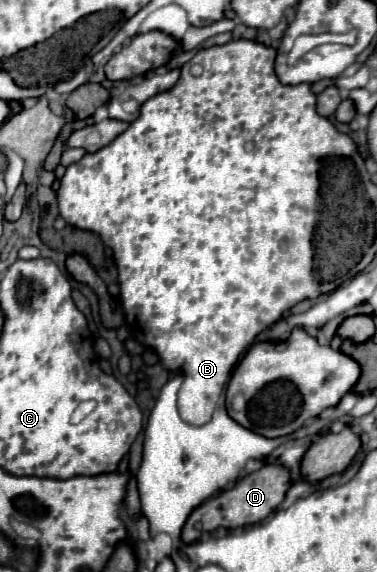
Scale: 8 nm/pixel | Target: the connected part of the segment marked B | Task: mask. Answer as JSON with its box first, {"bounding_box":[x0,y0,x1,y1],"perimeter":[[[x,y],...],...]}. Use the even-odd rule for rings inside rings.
{"bounding_box":[58,39,356,425],"perimeter":[[[238,39],[238,41],[228,41],[224,45],[214,45],[214,47],[208,47],[208,49],[200,49],[184,67],[182,67],[182,75],[178,79],[178,83],[174,87],[170,87],[168,91],[162,91],[160,95],[154,95],[152,99],[148,99],[144,105],[142,105],[142,111],[138,115],[136,121],[130,123],[130,127],[118,135],[110,145],[102,147],[100,151],[96,153],[88,153],[84,155],[78,163],[72,163],[68,169],[66,169],[66,175],[62,177],[60,181],[60,189],[58,189],[58,209],[60,209],[60,215],[66,219],[68,225],[72,227],[78,227],[78,229],[88,229],[88,231],[94,231],[102,237],[102,241],[114,251],[114,261],[116,261],[116,269],[118,269],[118,285],[120,285],[120,299],[122,299],[122,307],[124,307],[124,315],[126,315],[126,323],[130,327],[130,333],[134,335],[136,341],[140,341],[142,345],[146,347],[152,347],[160,361],[162,361],[162,367],[168,369],[168,371],[182,371],[184,375],[184,383],[180,387],[180,395],[178,395],[178,411],[180,411],[180,417],[186,421],[186,423],[192,423],[192,425],[204,425],[208,423],[208,419],[212,417],[214,413],[214,407],[234,371],[234,365],[238,363],[240,355],[244,353],[244,349],[256,339],[258,333],[262,333],[266,327],[270,327],[274,321],[278,321],[282,317],[284,311],[292,309],[296,303],[304,301],[305,299],[313,299],[320,297],[322,294],[330,293],[334,291],[341,282],[339,280],[332,281],[330,283],[322,283],[317,281],[313,277],[313,266],[314,266],[314,249],[312,246],[313,231],[318,222],[318,169],[320,169],[320,157],[328,157],[328,155],[352,155],[356,151],[356,145],[354,141],[346,135],[346,133],[340,133],[326,117],[318,115],[314,109],[316,109],[316,95],[310,91],[310,85],[308,83],[298,83],[298,85],[282,85],[278,79],[276,79],[276,73],[274,73],[274,57],[276,57],[276,49],[274,47],[266,47],[262,43],[256,43],[256,41],[248,41],[248,39]],[[192,65],[202,65],[202,73],[200,75],[192,75],[190,73],[190,67]]]}

